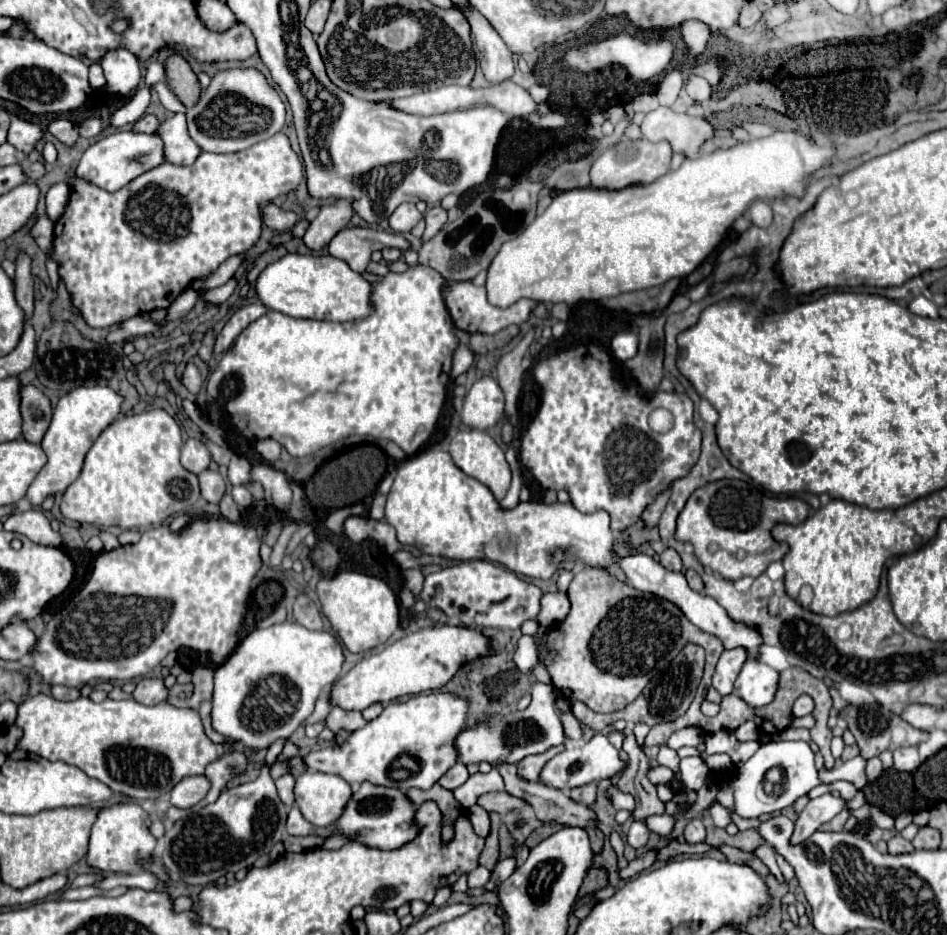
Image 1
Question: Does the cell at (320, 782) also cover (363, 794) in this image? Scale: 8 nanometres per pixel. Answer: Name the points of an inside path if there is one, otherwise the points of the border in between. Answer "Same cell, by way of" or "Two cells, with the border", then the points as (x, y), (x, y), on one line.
Two cells, with the border (295, 806), (298, 806), (304, 819), (312, 823), (314, 827), (327, 827), (334, 824), (338, 817), (342, 815), (348, 799), (352, 796), (352, 787)

